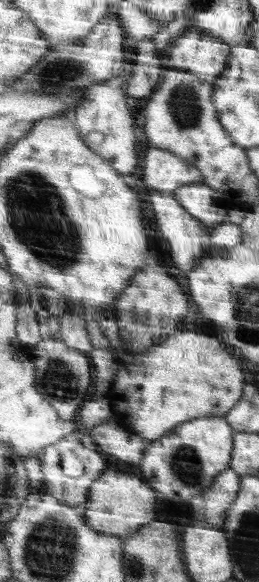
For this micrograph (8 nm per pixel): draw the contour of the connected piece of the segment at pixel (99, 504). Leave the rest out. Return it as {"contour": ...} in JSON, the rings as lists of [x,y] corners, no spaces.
{"contour":[[[110,468],[93,485],[87,503],[87,522],[93,529],[128,539],[156,519],[161,499],[158,490],[148,483],[140,471],[136,475],[132,475],[132,473]]]}

